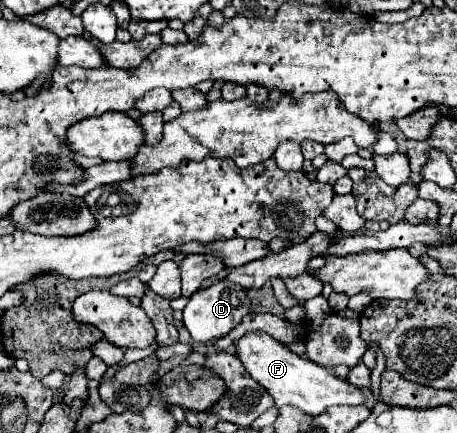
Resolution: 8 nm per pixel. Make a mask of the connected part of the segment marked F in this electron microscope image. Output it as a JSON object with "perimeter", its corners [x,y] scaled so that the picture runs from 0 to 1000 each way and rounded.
{"perimeter":[[[573,764],[538,769],[512,792],[512,801],[516,801],[516,824],[530,834],[543,866],[600,917],[604,940],[643,935],[674,958],[700,958],[709,945],[726,935],[796,931],[796,912],[783,894],[766,889],[744,871],[731,871],[726,857],[713,857],[713,848],[639,815],[626,797],[617,797],[586,769],[573,769]]]}

